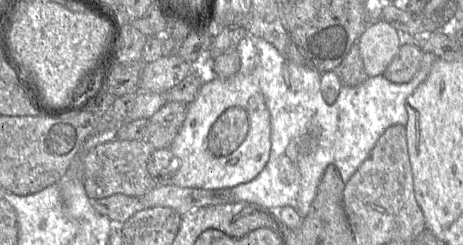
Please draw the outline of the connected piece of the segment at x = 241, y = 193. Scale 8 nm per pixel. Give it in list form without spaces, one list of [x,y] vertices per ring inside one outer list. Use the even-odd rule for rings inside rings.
[[[251,36],[251,38],[259,54],[253,76],[258,82],[271,116],[271,154],[267,165],[256,178],[232,188],[231,192],[234,201],[254,203],[274,211],[290,206],[304,218],[310,210],[320,179],[328,165],[337,167],[346,184],[389,126],[406,125],[408,121],[406,99],[426,79],[437,57],[432,53],[424,53],[419,70],[407,83],[393,83],[380,74],[369,77],[357,86],[342,85],[336,101],[328,104],[321,92],[322,73],[306,64],[289,61],[272,44],[260,37]]]

